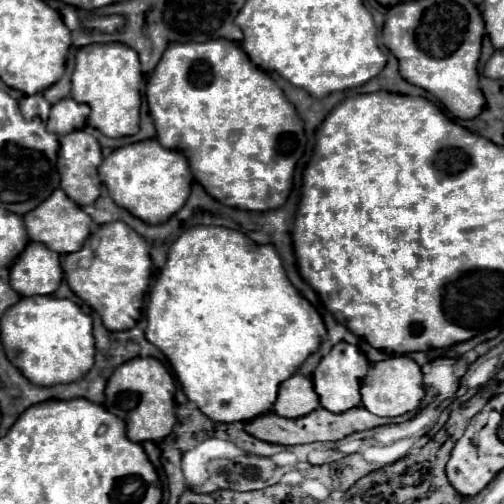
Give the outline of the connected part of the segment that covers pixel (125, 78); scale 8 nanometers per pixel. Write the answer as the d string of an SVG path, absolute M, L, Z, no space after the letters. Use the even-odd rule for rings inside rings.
M92 43L76 53L72 75L72 99L90 105L88 125L108 137L126 137L138 133L140 119L140 83L144 81L138 53L122 43Z

